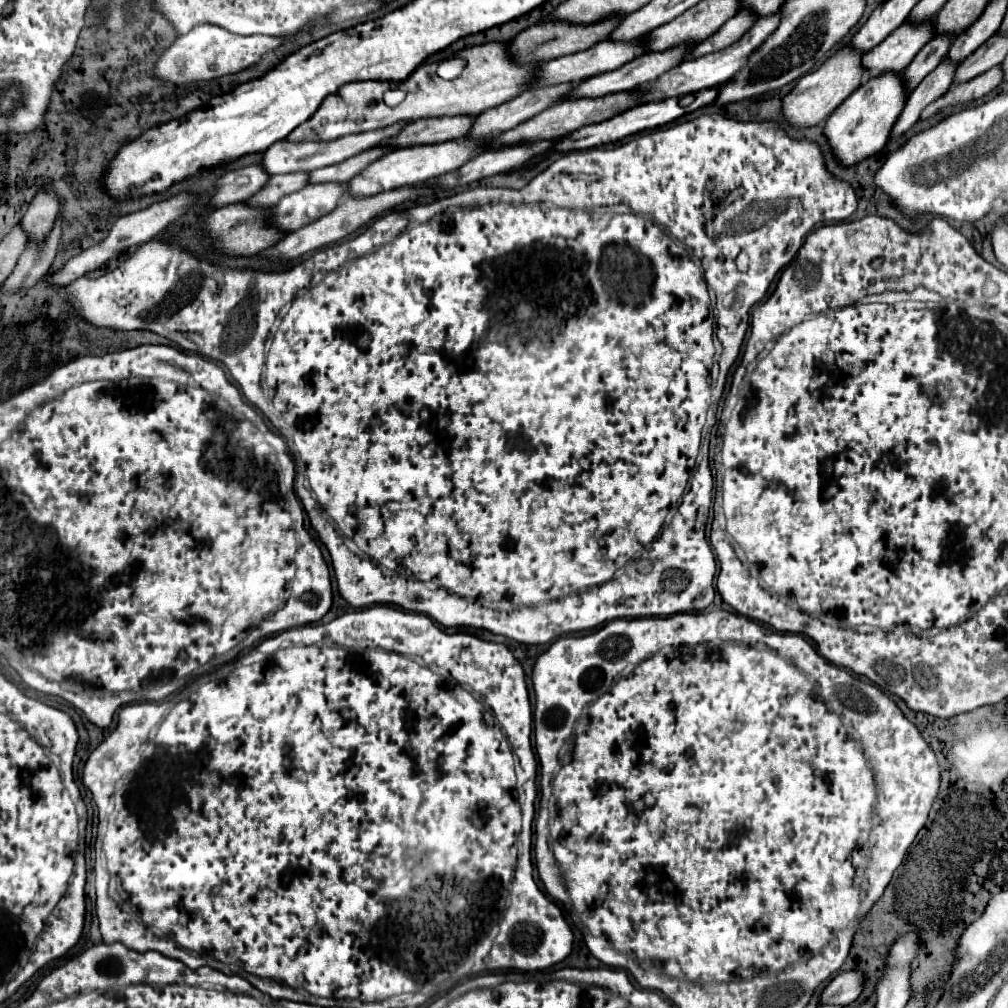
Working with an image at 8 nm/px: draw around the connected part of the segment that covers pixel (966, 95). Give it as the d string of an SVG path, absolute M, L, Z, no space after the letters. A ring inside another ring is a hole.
M995 65L991 67L989 71L969 79L969 81L963 81L963 83L953 83L945 95L941 95L939 99L935 99L933 103L929 103L923 113L921 113L921 119L927 119L931 117L933 113L937 113L939 109L947 107L947 105L955 105L955 103L967 103L967 101L975 101L975 99L981 99L983 95L987 95L991 89L995 89L1001 81L1003 81L1003 65Z

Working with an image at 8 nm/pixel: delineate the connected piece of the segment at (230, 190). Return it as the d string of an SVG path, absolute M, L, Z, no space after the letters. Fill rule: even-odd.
M249 165L249 167L225 173L215 187L213 207L217 209L229 203L247 201L249 197L259 193L269 179L271 175L261 165Z

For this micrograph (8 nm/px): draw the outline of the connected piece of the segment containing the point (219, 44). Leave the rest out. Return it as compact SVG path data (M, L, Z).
M197 25L197 29L189 31L187 35L181 35L169 49L165 49L165 53L155 63L153 73L157 79L169 81L169 83L211 81L215 77L237 73L241 69L255 65L263 53L279 47L281 43L283 39L273 39L265 35L241 37L215 25Z

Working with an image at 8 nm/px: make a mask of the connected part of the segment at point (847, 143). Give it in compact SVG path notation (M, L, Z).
M885 71L869 77L835 109L825 125L825 135L831 143L833 153L841 159L845 167L855 165L857 161L871 157L883 149L883 145L889 141L895 121L907 105L907 99L909 91L903 79L903 71Z

